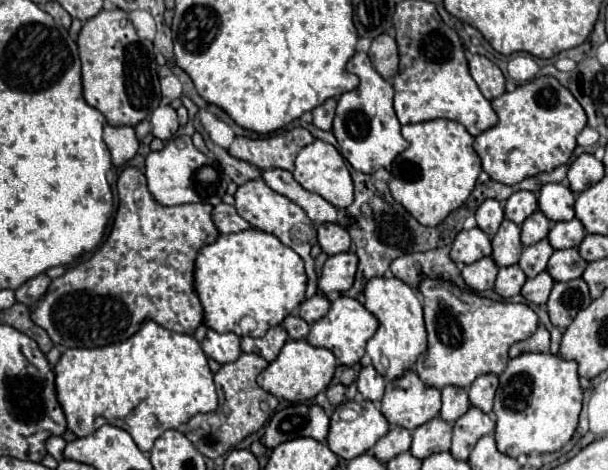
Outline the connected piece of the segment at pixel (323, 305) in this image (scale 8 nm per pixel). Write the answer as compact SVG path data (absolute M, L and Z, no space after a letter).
M314 294L312 298L308 298L308 300L304 300L300 304L300 312L298 314L308 324L314 324L316 320L320 320L328 312L328 308L330 308L328 298L324 294Z

